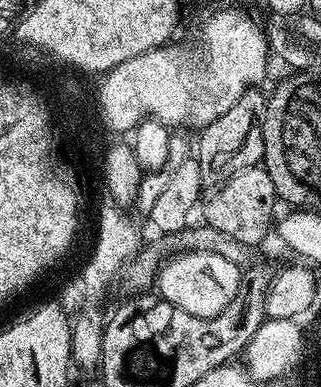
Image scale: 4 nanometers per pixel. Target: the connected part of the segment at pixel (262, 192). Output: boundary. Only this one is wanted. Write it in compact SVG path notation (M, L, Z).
M259 165L240 169L240 173L233 175L222 186L213 188L209 195L205 200L205 203L207 202L205 226L220 229L220 233L228 233L228 237L236 237L236 241L251 245L257 245L269 231L271 234L276 196L272 177L268 177L265 167Z

